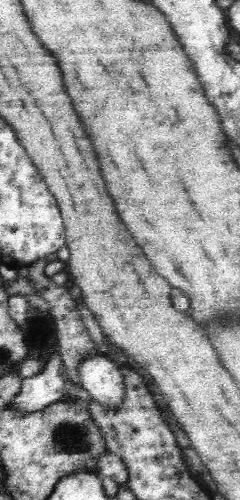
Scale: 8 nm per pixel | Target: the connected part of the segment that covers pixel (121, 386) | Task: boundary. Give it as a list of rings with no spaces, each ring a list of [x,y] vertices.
[[[100,354],[83,360],[79,368],[82,388],[93,401],[108,408],[122,404],[126,386],[121,368],[114,361]]]

